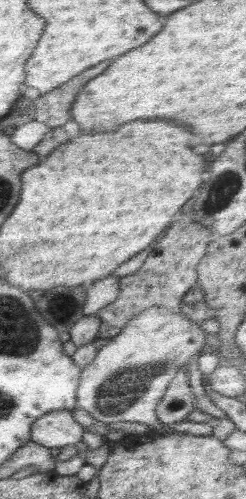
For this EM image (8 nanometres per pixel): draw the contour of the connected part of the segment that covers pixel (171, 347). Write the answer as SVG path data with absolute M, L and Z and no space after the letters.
M164 306L149 307L148 310L141 311L128 322L120 334L111 338L97 352L92 362L83 367L75 394L76 408L85 410L95 421L103 424L140 422L148 425L154 432L166 433L166 424L160 422L156 416L157 404L173 378L180 372L186 373L190 358L206 350L206 335L200 324L193 323L192 319L180 311L172 312Z

